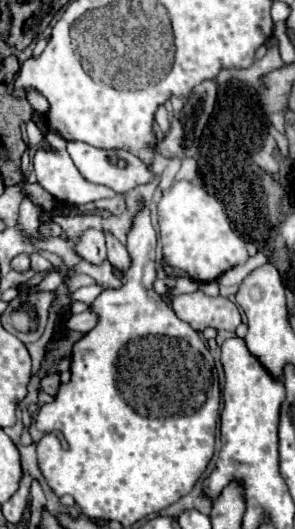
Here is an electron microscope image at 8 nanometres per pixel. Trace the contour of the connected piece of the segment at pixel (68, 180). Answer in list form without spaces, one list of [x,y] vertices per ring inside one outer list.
[[[46,132],[44,140],[54,146],[58,152],[44,152],[44,150],[36,150],[36,156],[34,156],[34,172],[36,172],[36,180],[60,202],[68,202],[68,204],[86,204],[86,202],[94,202],[94,200],[100,200],[100,198],[112,198],[114,192],[106,186],[98,186],[98,184],[92,184],[88,182],[80,172],[78,168],[74,166],[72,158],[68,156],[66,152],[66,140],[60,138],[56,132]]]

